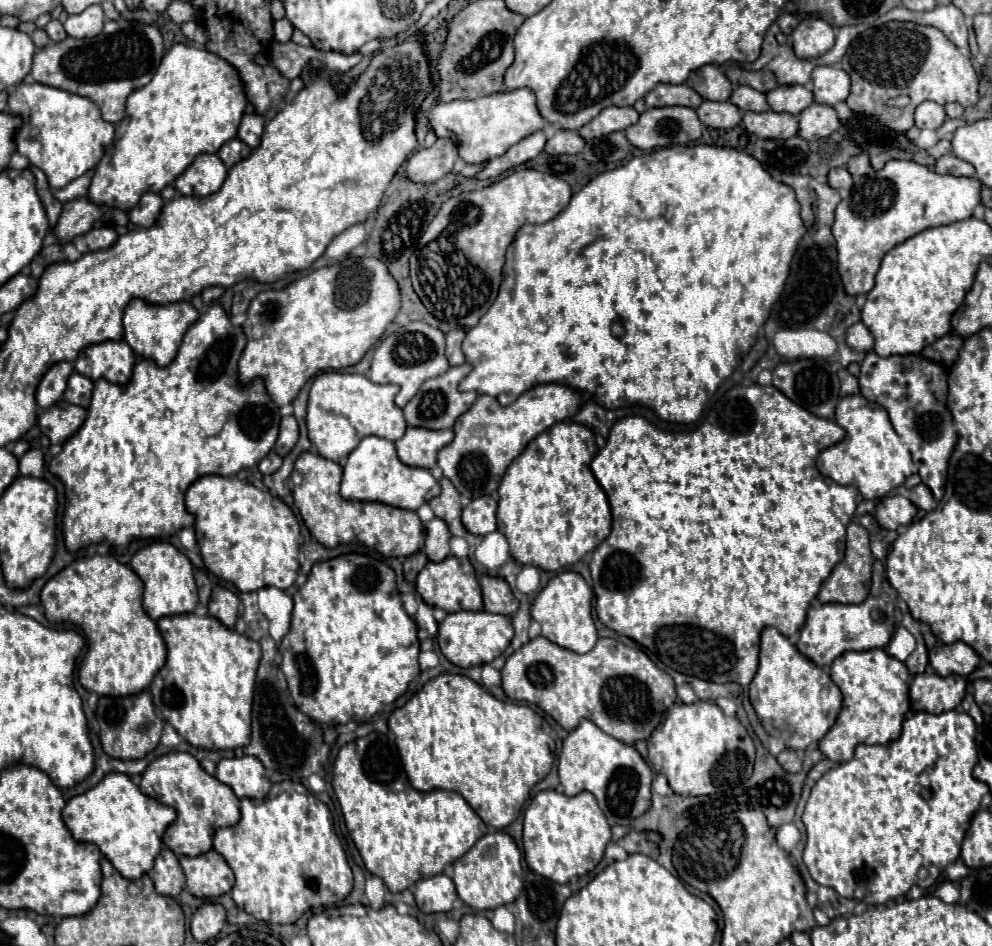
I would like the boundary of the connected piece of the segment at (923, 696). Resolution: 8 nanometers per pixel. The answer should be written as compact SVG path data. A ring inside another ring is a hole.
M922 673L912 679L910 685L910 701L914 711L926 713L944 713L956 709L968 689L968 681L960 675L936 675Z

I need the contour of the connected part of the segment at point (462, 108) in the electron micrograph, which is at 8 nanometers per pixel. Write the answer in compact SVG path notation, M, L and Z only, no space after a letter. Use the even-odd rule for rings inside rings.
M528 87L516 91L502 91L484 95L478 99L458 99L450 103L438 103L430 113L430 127L438 137L450 137L458 145L458 153L466 163L482 163L486 159L494 159L504 155L514 143L524 139L526 135L542 129L546 119L540 115L536 107L536 95L528 91Z

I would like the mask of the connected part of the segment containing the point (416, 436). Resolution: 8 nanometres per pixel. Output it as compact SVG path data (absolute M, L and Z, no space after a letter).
M408 427L404 437L396 441L396 451L402 463L410 467L432 469L436 465L436 453L454 439L452 429L428 431L424 427Z

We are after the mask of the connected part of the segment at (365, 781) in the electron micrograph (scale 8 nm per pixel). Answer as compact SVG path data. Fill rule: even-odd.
M372 731L358 741L350 741L338 751L332 785L342 807L348 833L354 839L366 869L372 875L378 875L392 893L412 887L420 877L442 873L448 863L454 863L458 857L462 857L488 831L486 823L476 815L476 811L464 801L460 793L444 789L428 793L414 791L406 779L406 771L392 737L378 731Z

